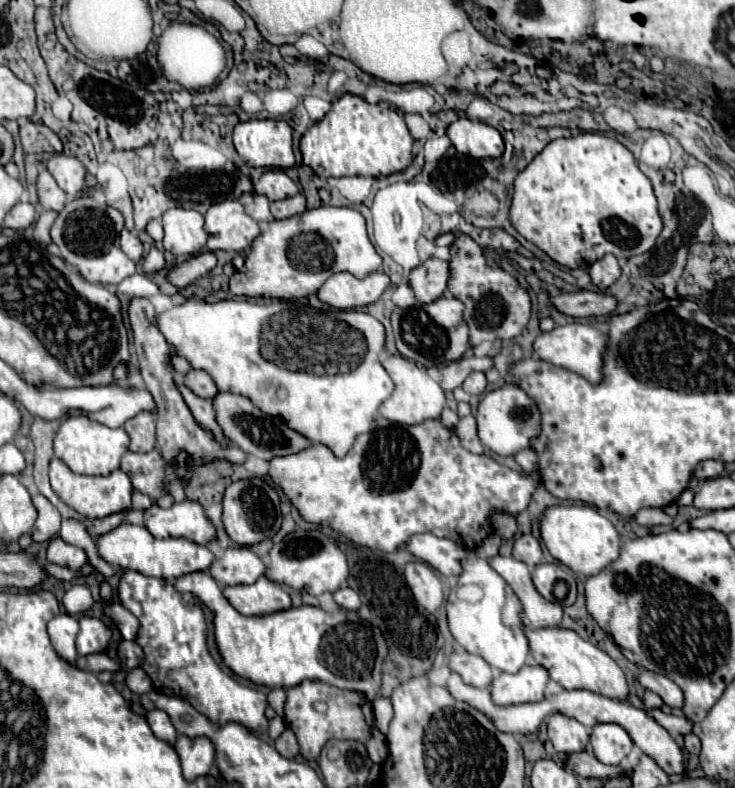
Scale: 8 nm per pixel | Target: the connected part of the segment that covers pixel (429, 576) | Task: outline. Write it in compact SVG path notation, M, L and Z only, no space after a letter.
M422 561L406 565L406 583L416 599L428 613L434 613L444 601L444 587L434 569Z

